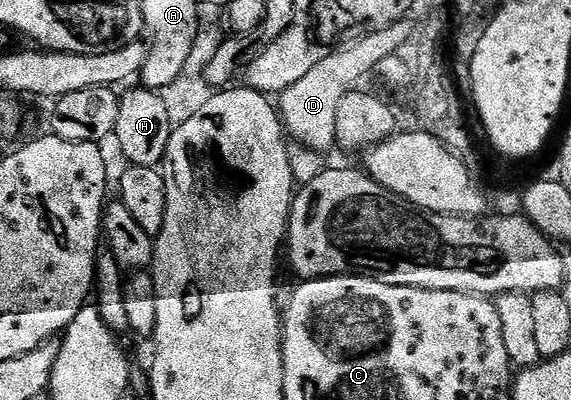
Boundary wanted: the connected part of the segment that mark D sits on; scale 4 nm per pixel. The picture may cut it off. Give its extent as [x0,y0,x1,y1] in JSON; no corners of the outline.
[276,20,410,152]

